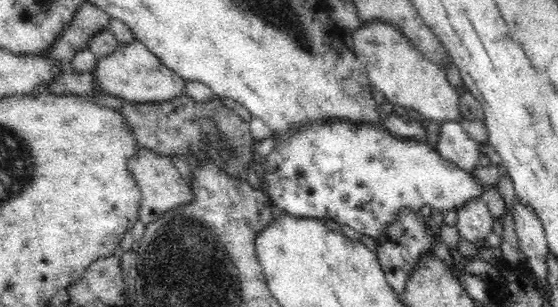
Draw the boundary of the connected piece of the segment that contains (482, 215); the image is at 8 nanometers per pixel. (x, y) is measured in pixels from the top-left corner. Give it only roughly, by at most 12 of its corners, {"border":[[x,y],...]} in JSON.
{"border":[[478,197],[457,208],[459,237],[479,249],[494,217]]}

